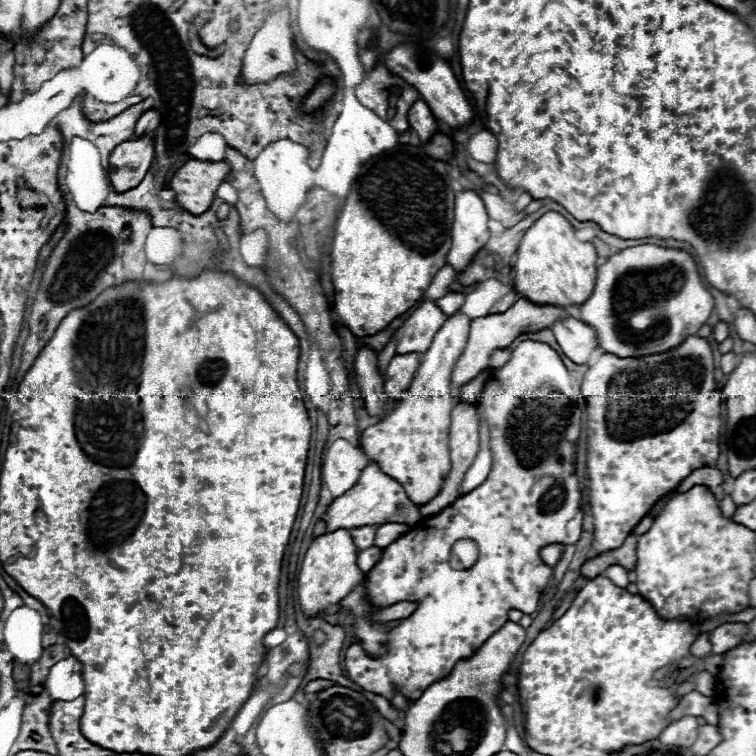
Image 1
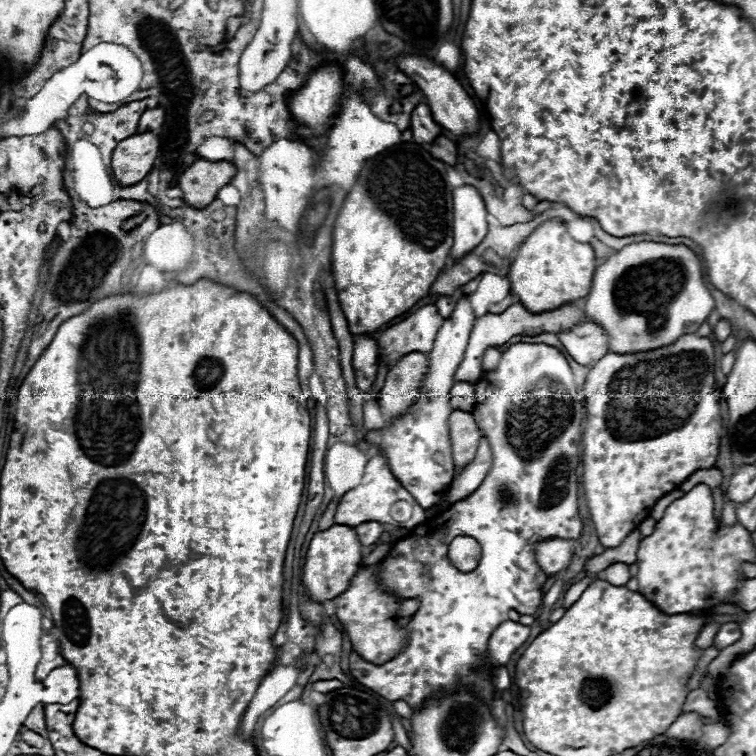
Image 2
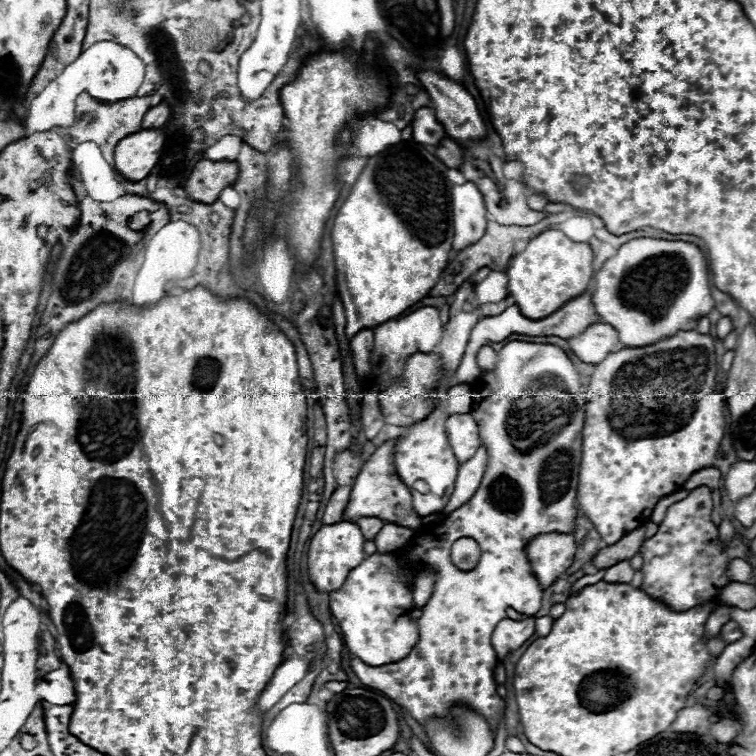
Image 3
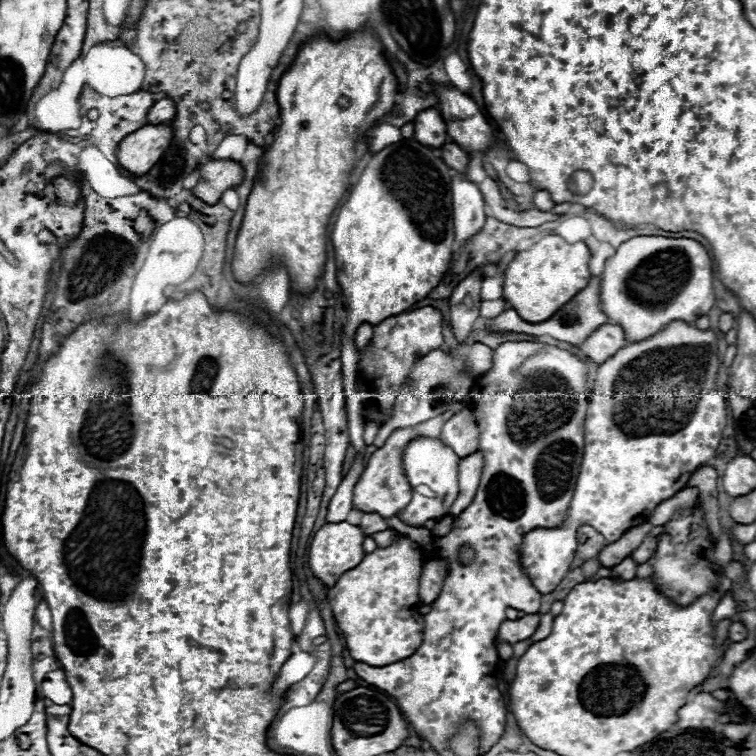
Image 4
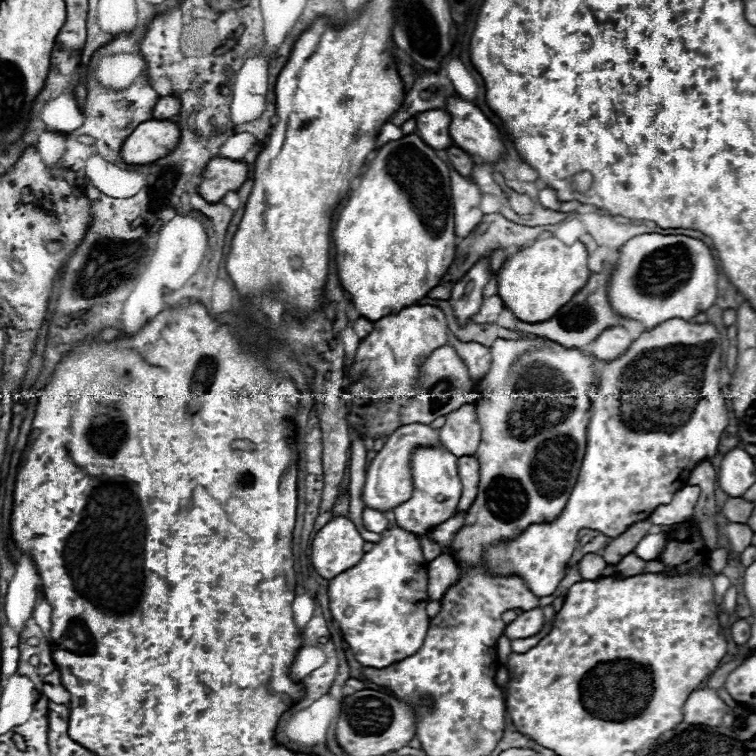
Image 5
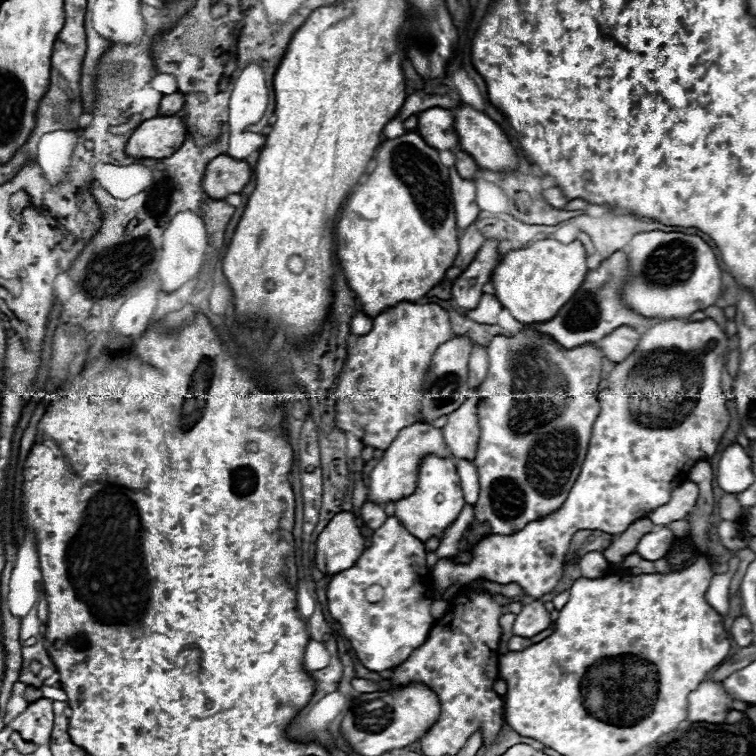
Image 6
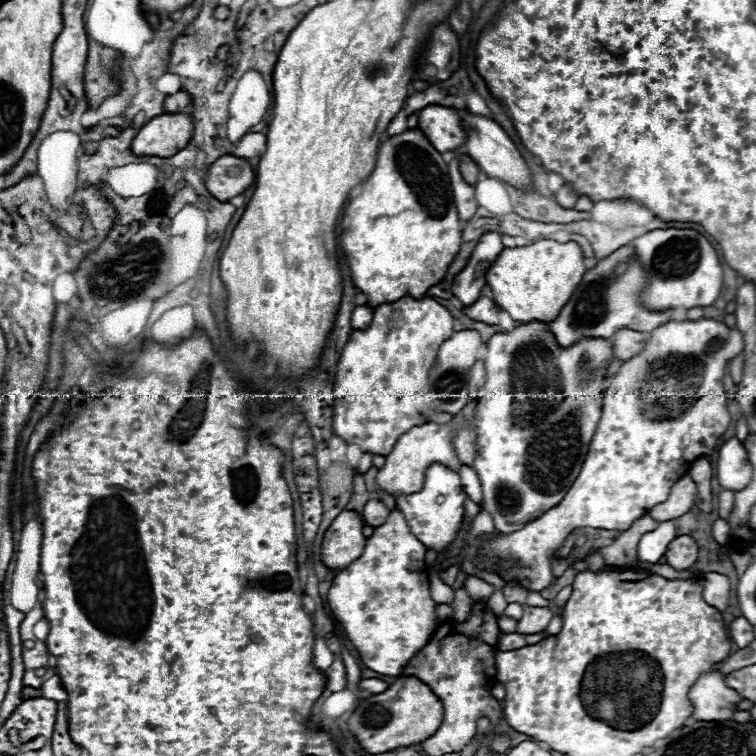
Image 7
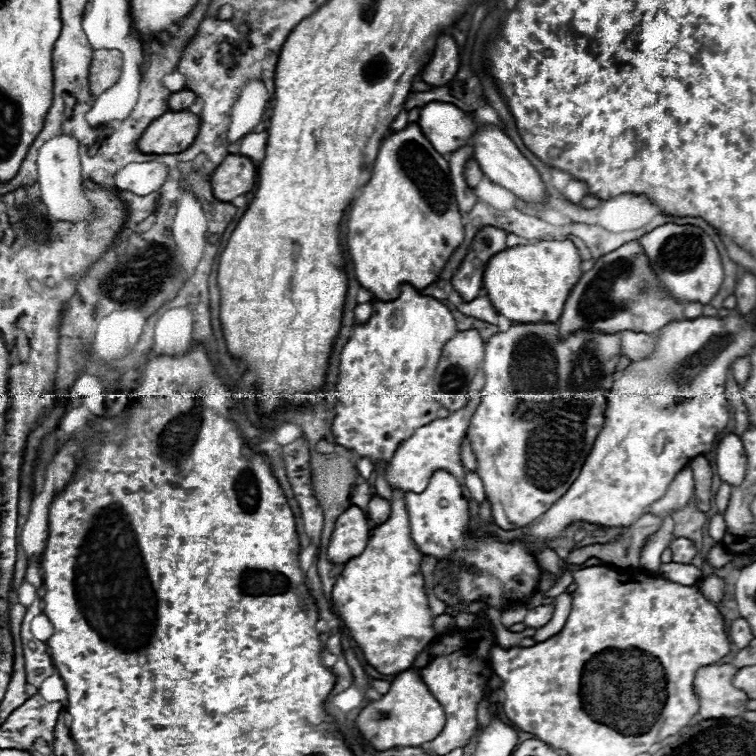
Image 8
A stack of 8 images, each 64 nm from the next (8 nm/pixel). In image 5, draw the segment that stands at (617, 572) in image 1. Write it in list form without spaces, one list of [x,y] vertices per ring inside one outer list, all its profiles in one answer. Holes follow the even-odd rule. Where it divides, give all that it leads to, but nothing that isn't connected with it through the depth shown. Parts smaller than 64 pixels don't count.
[[[632,552],[632,554],[624,556],[624,558],[616,564],[616,570],[618,570],[618,576],[620,576],[620,578],[628,578],[628,576],[642,574],[642,572],[644,572],[644,566],[646,566],[646,562]]]

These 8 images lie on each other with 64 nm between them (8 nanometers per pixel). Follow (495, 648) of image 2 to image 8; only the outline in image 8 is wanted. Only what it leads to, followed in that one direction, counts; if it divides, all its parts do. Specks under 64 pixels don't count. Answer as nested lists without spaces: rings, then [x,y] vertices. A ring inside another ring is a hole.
[[[548,604],[548,606],[536,606],[536,608],[530,608],[526,612],[526,618],[524,618],[524,624],[528,628],[540,628],[544,626],[554,614],[554,604]]]

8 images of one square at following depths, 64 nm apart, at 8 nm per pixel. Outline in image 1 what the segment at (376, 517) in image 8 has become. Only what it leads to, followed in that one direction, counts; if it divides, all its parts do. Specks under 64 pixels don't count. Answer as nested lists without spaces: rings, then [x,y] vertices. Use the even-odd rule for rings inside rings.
[[[370,524],[370,526],[352,528],[352,530],[350,530],[350,534],[352,534],[352,538],[354,538],[354,544],[356,544],[360,550],[366,550],[366,548],[374,546],[376,530],[378,530],[378,526],[376,526],[376,524]]]

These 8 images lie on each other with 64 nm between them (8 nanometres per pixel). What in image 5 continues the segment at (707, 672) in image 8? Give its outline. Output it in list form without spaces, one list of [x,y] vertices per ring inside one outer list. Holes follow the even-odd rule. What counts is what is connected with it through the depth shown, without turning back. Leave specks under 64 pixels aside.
[[[698,688],[694,690],[686,704],[684,704],[684,722],[686,724],[708,724],[718,726],[722,722],[722,716],[730,708],[726,702],[716,694],[712,688]]]

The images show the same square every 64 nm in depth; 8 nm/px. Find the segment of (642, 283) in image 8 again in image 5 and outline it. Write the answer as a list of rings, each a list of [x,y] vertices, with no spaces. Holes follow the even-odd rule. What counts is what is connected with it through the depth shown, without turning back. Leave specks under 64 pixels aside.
[[[606,262],[602,272],[598,274],[590,274],[588,282],[584,288],[580,288],[574,298],[564,304],[550,320],[546,322],[536,322],[536,324],[528,324],[528,322],[522,322],[522,320],[516,320],[516,326],[526,332],[526,334],[536,334],[536,336],[544,336],[544,338],[550,338],[566,348],[584,348],[586,344],[594,342],[606,328],[612,328],[612,326],[620,326],[626,322],[626,318],[622,318],[620,314],[616,314],[610,306],[610,300],[608,300],[608,284],[610,284],[610,276],[614,272],[614,262]]]

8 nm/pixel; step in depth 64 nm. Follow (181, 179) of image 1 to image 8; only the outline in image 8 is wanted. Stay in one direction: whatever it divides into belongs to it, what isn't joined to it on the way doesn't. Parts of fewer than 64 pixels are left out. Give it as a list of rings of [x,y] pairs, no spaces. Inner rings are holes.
[[[228,154],[224,162],[210,176],[212,192],[222,202],[232,202],[236,196],[242,196],[254,188],[256,166],[246,156]]]

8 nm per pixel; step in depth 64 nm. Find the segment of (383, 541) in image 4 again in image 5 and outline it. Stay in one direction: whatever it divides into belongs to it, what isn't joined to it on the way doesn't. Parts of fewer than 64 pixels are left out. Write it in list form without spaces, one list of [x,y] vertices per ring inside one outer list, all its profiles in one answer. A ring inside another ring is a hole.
[[[356,436],[356,440],[352,442],[352,454],[350,454],[350,512],[348,516],[354,520],[356,528],[360,530],[365,541],[376,542],[378,534],[368,532],[362,524],[364,476],[366,476],[366,448],[364,448],[363,438]]]

